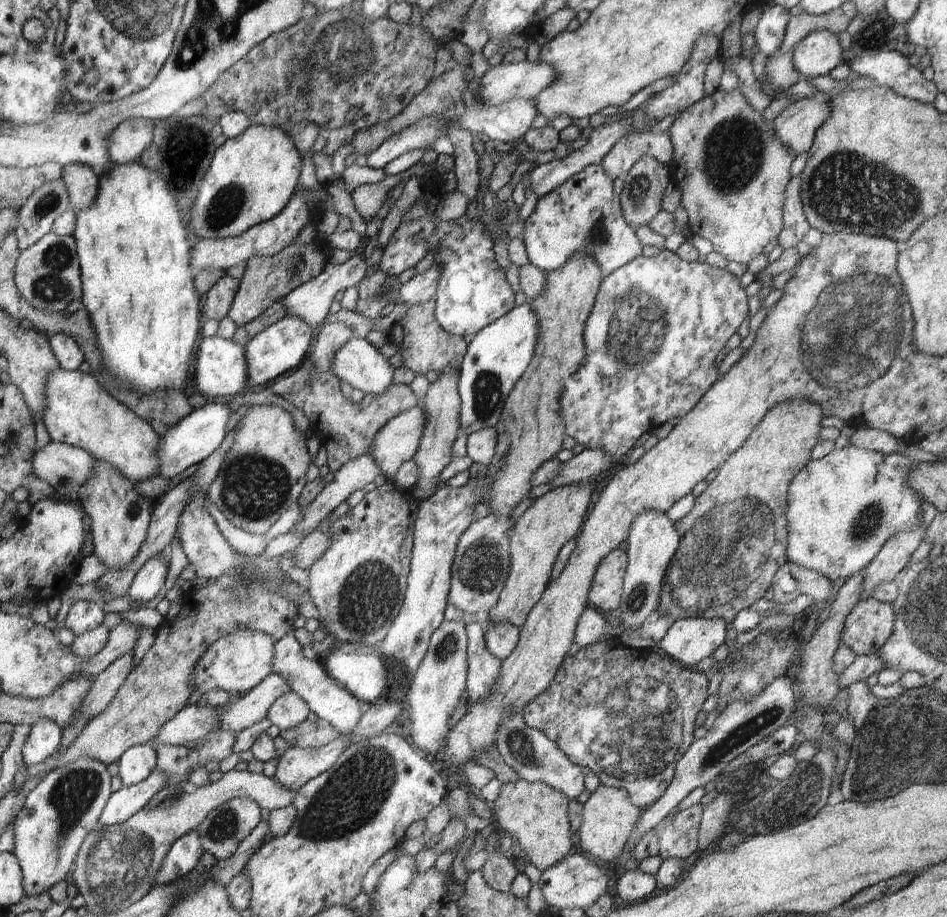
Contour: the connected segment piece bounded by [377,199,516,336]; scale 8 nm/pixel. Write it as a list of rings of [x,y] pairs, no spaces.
[[[418,199],[403,215],[388,244],[379,252],[377,267],[388,276],[397,276],[412,268],[419,257],[428,252],[434,252],[434,256],[440,259],[434,316],[442,330],[458,336],[476,334],[515,307],[514,290],[496,262],[493,238],[480,219],[471,219],[464,214],[452,221],[442,221]]]

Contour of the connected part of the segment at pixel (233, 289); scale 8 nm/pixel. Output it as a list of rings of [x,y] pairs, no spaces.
[[[228,275],[222,276],[206,294],[203,311],[208,319],[224,318],[232,306],[240,281]]]

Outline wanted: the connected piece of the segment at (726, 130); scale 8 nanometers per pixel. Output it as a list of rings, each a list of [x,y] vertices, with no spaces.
[[[737,87],[733,92],[725,92],[718,89],[714,94],[705,96],[702,100],[696,102],[696,104],[690,106],[690,108],[682,111],[669,130],[670,142],[672,142],[673,148],[673,160],[670,171],[671,186],[679,188],[680,192],[682,192],[681,205],[688,214],[690,233],[692,236],[698,234],[698,236],[708,238],[713,244],[713,250],[724,256],[728,262],[735,260],[738,263],[749,264],[758,254],[764,252],[766,244],[779,238],[779,234],[782,230],[784,196],[786,186],[791,179],[790,166],[792,166],[792,162],[794,162],[797,156],[794,152],[790,152],[790,150],[778,140],[773,125],[773,122],[766,122],[762,114],[758,114],[758,112],[752,108],[752,105],[748,104],[748,100],[746,100],[744,94],[742,94]]]

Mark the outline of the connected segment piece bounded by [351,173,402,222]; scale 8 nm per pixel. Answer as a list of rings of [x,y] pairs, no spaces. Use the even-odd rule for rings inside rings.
[[[402,173],[397,175],[386,175],[377,183],[366,183],[352,192],[354,208],[359,211],[365,222],[375,218],[388,197],[390,190],[398,186],[402,180]]]

